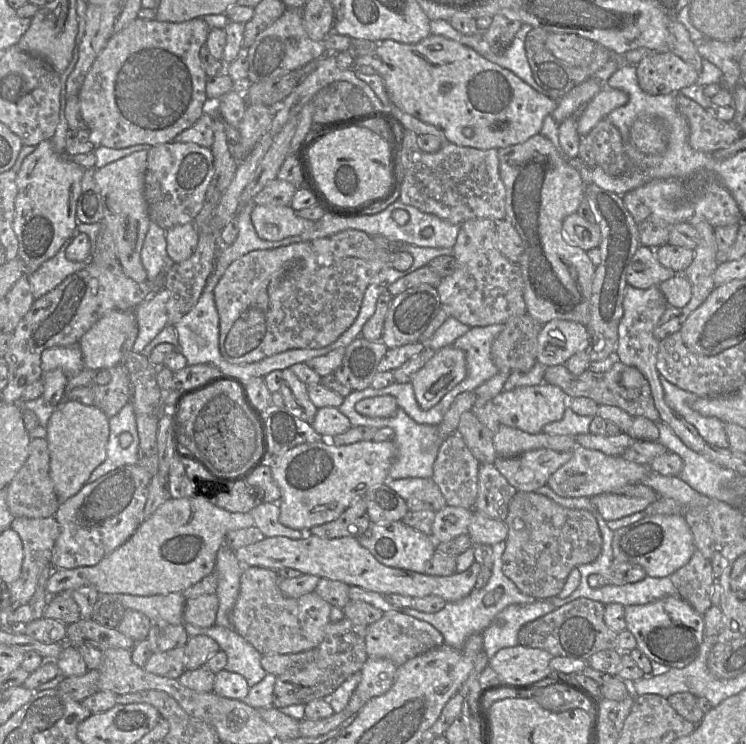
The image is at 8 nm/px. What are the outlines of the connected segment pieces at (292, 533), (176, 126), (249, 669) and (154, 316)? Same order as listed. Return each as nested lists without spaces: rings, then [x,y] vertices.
[[[261,502],[250,511],[255,525],[265,537],[283,536],[298,540],[307,536],[306,531],[295,530],[279,522],[280,508],[278,503]]]
[[[136,18],[108,40],[78,93],[82,118],[101,145],[122,149],[137,144],[156,146],[172,142],[182,131],[193,126],[204,112],[209,112],[214,102],[207,99],[207,74],[200,59],[200,49],[209,30],[203,18],[181,23]]]
[[[185,623],[184,629],[189,637],[206,635],[215,640],[220,649],[227,654],[225,669],[243,675],[249,687],[256,685],[266,676],[267,672],[261,665],[262,654],[239,635],[234,628],[217,624],[209,628],[200,628]]]
[[[163,288],[135,307],[138,334],[133,351],[142,352],[168,324],[169,297],[169,291]]]

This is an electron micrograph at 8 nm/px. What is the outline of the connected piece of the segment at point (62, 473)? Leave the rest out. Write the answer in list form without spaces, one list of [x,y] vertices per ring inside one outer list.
[[[65,398],[55,406],[46,428],[50,456],[49,476],[61,503],[78,493],[92,471],[106,459],[109,417],[96,406]]]

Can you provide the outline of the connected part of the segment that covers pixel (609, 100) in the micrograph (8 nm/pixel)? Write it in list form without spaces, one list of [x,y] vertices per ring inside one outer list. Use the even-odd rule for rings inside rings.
[[[604,86],[587,104],[577,121],[577,133],[585,137],[594,126],[614,109],[627,104],[629,96],[626,92]]]

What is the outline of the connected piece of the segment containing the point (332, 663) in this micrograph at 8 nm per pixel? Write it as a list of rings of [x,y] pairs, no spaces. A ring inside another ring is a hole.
[[[346,617],[338,622],[330,622],[322,642],[315,648],[315,659],[312,662],[305,667],[292,667],[276,676],[273,706],[280,709],[289,705],[306,705],[333,693],[346,679],[359,672],[367,660],[366,633],[366,625],[355,624]]]

